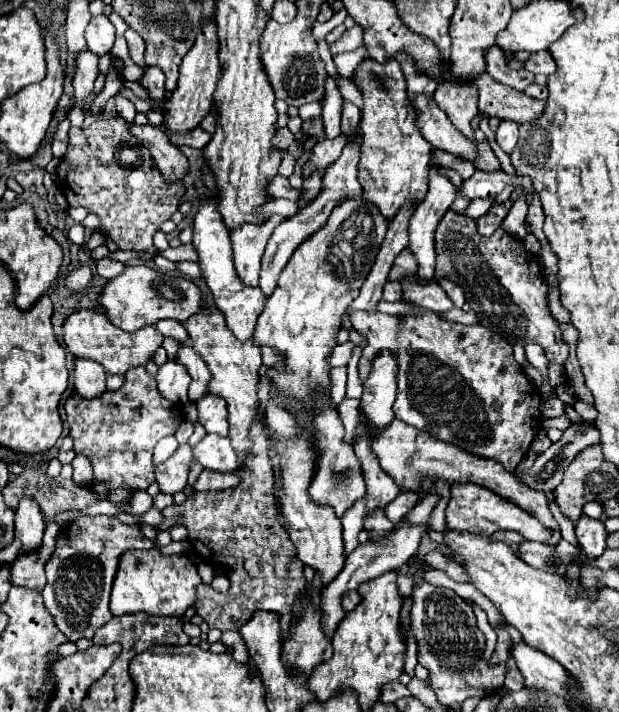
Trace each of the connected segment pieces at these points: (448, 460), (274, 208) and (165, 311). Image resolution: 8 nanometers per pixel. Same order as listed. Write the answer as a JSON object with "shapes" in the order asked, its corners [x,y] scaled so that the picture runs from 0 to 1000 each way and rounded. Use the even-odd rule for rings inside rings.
{"shapes":[[[[637,588],[620,605],[611,605],[611,611],[604,611],[598,617],[598,625],[614,647],[614,656],[649,684],[649,690],[675,690],[682,673],[688,673],[688,670],[695,670],[698,676],[708,676],[708,673],[721,673],[724,678],[756,676],[756,678],[788,684],[801,695],[821,701],[824,706],[837,706],[837,712],[847,712],[847,718],[856,718],[856,723],[863,723],[879,740],[889,740],[889,746],[895,746],[895,757],[889,757],[889,763],[882,763],[882,765],[892,765],[892,768],[901,765],[905,740],[885,715],[882,695],[859,690],[859,687],[847,684],[843,678],[837,678],[837,673],[824,662],[808,656],[798,645],[766,642],[766,639],[746,633],[743,628],[717,622],[698,611],[688,611],[688,605],[679,605],[679,603],[669,603],[666,597],[649,594],[646,588]]],[[[443,279],[443,282],[417,291],[417,305],[430,308],[430,305],[436,305],[436,302],[446,299],[446,302],[452,302],[459,308],[468,308],[468,305],[475,305],[481,299],[481,294],[485,294],[481,285],[472,285],[465,279]]],[[[207,372],[194,386],[181,389],[168,400],[165,412],[158,414],[158,426],[187,459],[200,465],[220,465],[233,456],[252,456],[258,448],[288,448],[297,454],[307,442],[320,440],[326,414],[323,406],[304,392],[271,386],[262,386],[258,392],[258,383],[236,372]],[[252,395],[258,395],[255,403],[249,400]]]]}

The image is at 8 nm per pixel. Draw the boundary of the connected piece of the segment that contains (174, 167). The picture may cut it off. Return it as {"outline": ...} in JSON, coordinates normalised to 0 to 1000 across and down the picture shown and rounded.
{"outline":[[[207,173],[213,190],[246,215],[252,235],[268,246],[268,251],[288,251],[294,254],[304,243],[304,223],[294,218],[288,206],[281,206],[265,184],[246,178],[246,176],[220,176]]]}

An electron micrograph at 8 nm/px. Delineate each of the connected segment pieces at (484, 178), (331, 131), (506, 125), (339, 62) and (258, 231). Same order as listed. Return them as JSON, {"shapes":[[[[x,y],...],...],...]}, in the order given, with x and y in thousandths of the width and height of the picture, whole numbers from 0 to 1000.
{"shapes":[[[[769,240],[759,251],[746,254],[746,260],[740,263],[740,271],[756,277],[756,279],[769,279],[769,277],[788,277],[788,279],[801,279],[801,274],[817,263],[817,260],[837,260],[843,265],[859,265],[859,254],[850,249],[827,249],[814,240],[801,240],[801,243],[788,243],[788,240]]],[[[530,107],[525,117],[525,140],[520,147],[520,170],[530,195],[543,195],[549,184],[549,159],[553,159],[553,133],[543,122],[541,112]]],[[[811,170],[801,181],[801,198],[817,215],[827,215],[827,209],[834,206],[834,198],[837,198],[837,173]]],[[[578,66],[578,69],[565,72],[565,74],[543,77],[543,80],[540,80],[540,88],[543,88],[546,103],[549,103],[553,108],[569,108],[572,97],[578,94],[578,88],[585,88],[585,83],[591,83],[591,80],[595,80],[595,77],[591,77],[591,69],[588,69],[588,66]]],[[[449,305],[433,310],[430,316],[391,316],[372,327],[375,350],[378,350],[378,375],[391,397],[401,403],[417,403],[417,383],[420,383],[420,364],[426,358],[426,347],[436,336],[439,322],[449,316]]]]}

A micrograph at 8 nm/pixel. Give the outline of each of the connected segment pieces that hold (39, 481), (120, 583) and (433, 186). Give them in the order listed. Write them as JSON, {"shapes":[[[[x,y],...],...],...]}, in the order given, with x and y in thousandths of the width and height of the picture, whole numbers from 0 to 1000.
{"shapes":[[[[60,657],[39,659],[32,670],[6,684],[6,701],[13,712],[29,712],[36,698],[58,701],[73,732],[107,715],[136,715],[155,706],[142,684],[123,681],[116,673],[84,673]]],[[[252,768],[242,774],[207,774],[197,779],[184,810],[178,858],[181,864],[233,858],[262,867],[294,867],[304,853],[317,850],[317,824],[323,819],[317,794],[297,779],[262,779]]],[[[698,232],[695,235],[695,265],[688,279],[672,291],[666,308],[662,308],[662,319],[659,319],[659,330],[662,330],[662,341],[659,350],[669,353],[669,361],[675,364],[675,381],[669,383],[669,392],[675,397],[695,397],[701,395],[701,324],[708,319],[708,308],[714,308],[714,296],[721,296],[721,291],[727,291],[727,285],[737,279],[737,265],[733,260],[714,249],[708,243],[711,235]]]]}

